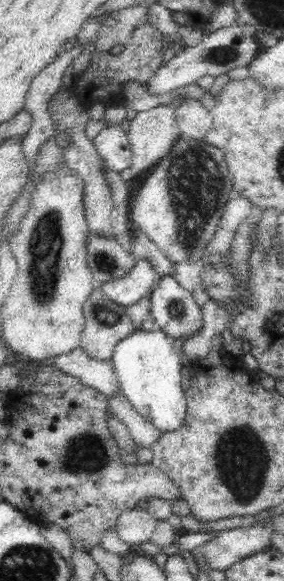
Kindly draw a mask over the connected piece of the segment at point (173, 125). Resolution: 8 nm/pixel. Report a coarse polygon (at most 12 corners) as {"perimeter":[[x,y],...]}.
{"perimeter":[[170,102],[136,114],[130,175],[148,173],[180,138]]}

